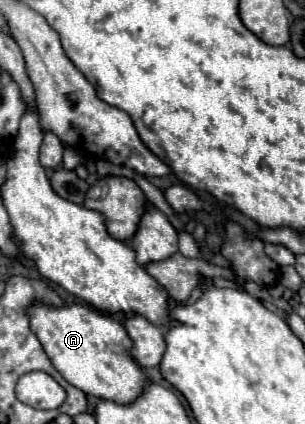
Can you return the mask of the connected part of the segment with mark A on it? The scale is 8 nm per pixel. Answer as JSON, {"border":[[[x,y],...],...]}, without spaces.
{"border":[[[35,305],[29,309],[31,329],[41,341],[47,357],[53,367],[65,377],[67,383],[85,391],[93,397],[105,397],[105,401],[133,401],[137,393],[141,393],[141,385],[151,381],[141,365],[129,357],[129,349],[133,349],[133,341],[125,333],[121,321],[111,315],[101,315],[87,305],[67,305],[67,307],[49,307]]]}

